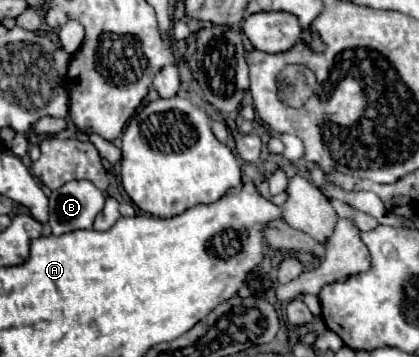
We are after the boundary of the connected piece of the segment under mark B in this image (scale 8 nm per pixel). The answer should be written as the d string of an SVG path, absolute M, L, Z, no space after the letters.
M70 181L52 191L50 199L50 231L64 235L76 229L92 229L94 217L102 211L106 195L90 181Z

